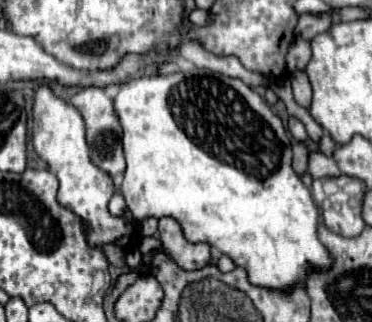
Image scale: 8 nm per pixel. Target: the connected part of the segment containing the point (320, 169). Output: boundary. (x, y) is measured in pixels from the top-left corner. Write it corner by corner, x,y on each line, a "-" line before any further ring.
311,151
309,153
309,175
313,179
317,177
339,177
339,165
333,157
325,157
321,151

